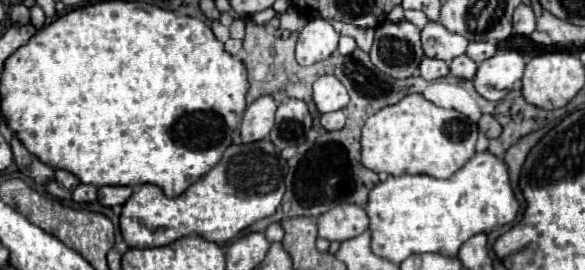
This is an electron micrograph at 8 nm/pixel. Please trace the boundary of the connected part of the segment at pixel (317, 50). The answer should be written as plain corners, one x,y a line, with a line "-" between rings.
312,19
298,35
296,61
300,65
312,65
328,59
338,49
338,33
326,19

